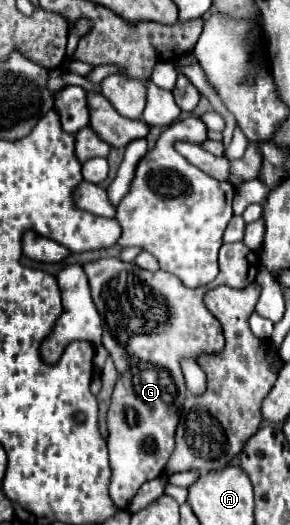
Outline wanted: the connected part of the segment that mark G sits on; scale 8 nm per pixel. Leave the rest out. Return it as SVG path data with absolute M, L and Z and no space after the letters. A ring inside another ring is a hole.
M243 242L223 244L217 280L197 288L187 288L177 276L163 270L151 276L151 272L119 258L103 258L87 264L83 270L103 322L103 346L111 352L121 374L107 412L107 446L111 466L109 496L113 504L125 508L143 482L163 474L173 454L179 412L185 400L181 360L191 358L197 362L203 354L219 354L223 350L223 328L205 308L203 294L221 284L245 288L257 276L257 258Z

